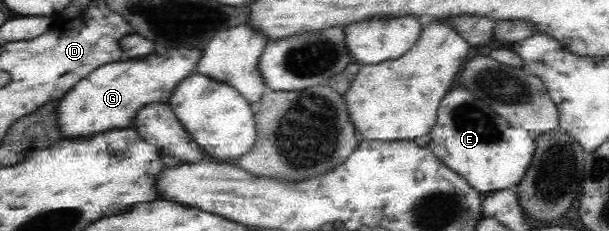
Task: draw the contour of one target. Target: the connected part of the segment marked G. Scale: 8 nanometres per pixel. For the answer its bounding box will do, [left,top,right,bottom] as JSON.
[58,49,203,140]

